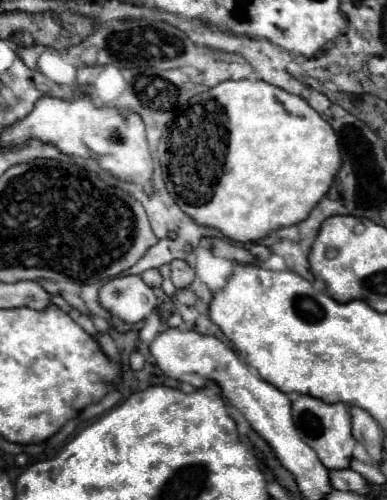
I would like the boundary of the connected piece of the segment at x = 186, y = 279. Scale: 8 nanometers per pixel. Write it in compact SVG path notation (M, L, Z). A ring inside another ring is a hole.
M172 260L170 268L172 268L172 282L176 288L184 288L192 284L194 270L184 260Z

